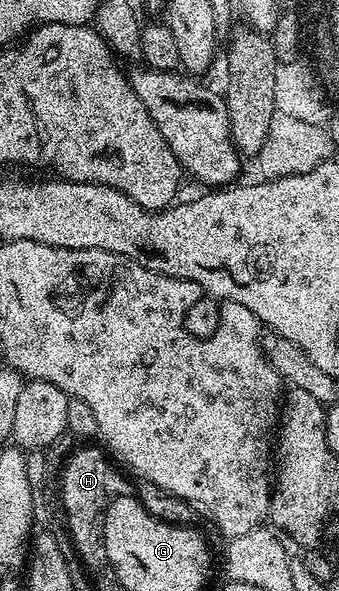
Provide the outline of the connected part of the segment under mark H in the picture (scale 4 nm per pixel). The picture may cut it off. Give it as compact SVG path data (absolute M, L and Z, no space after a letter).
M77 448L62 466L64 478L60 481L60 497L64 500L64 517L68 520L68 533L72 536L73 547L76 548L73 549L75 556L79 557L89 570L100 569L108 565L104 542L104 516L112 498L125 492L124 481L120 478L121 470L113 464L103 448L79 449Z

